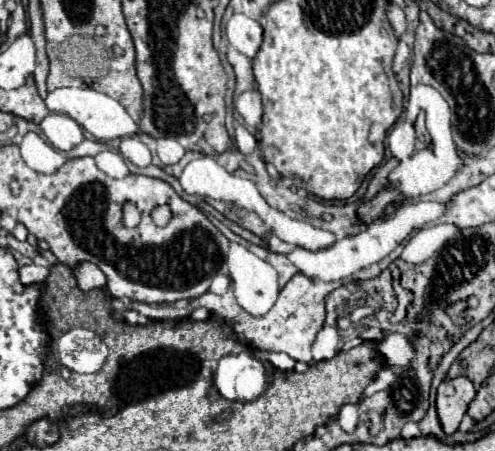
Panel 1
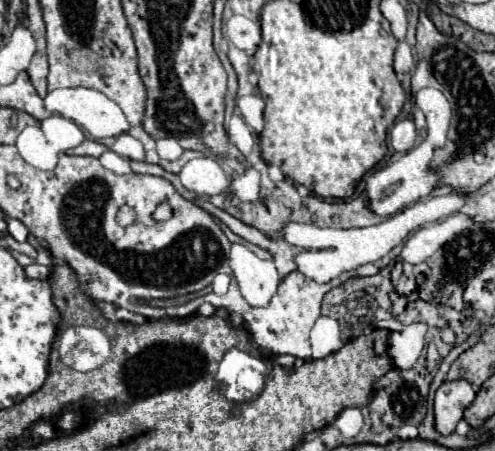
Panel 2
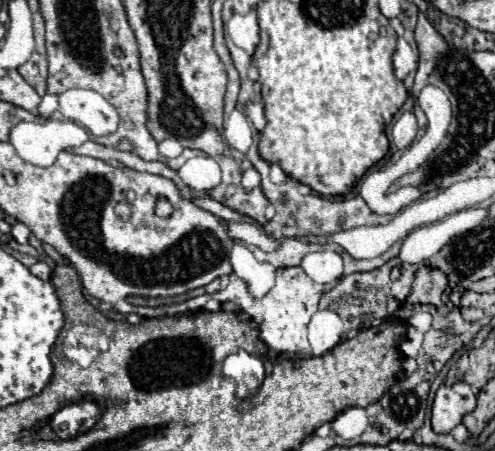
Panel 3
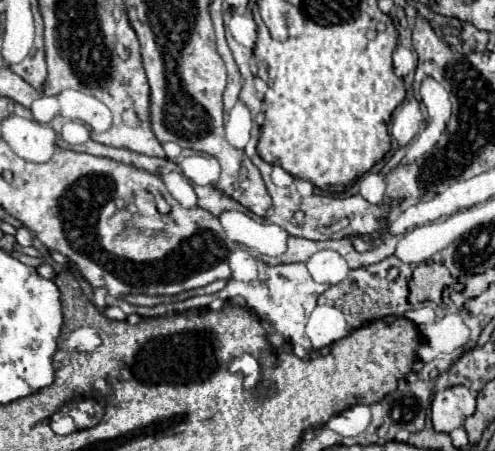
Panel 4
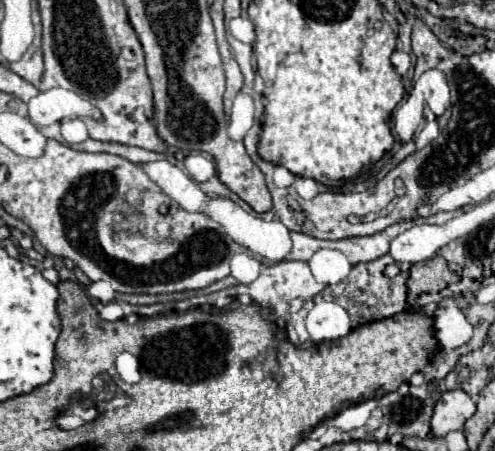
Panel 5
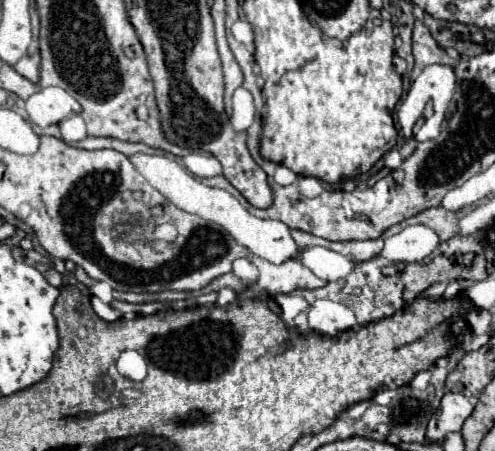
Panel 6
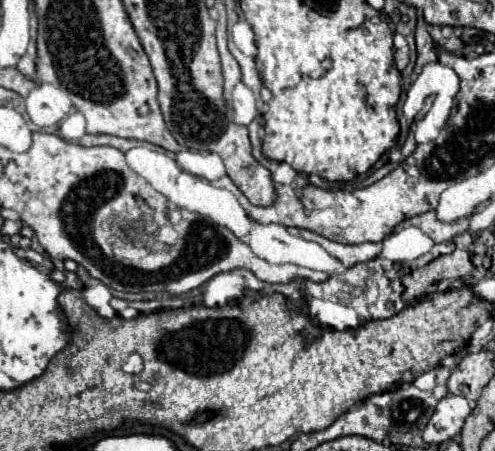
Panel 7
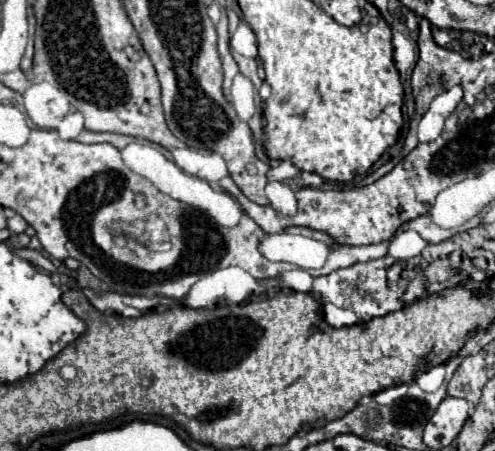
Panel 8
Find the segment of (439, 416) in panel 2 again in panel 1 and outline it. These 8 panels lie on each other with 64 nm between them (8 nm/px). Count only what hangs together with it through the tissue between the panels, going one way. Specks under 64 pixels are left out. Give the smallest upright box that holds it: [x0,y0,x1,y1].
[436,376,476,434]

